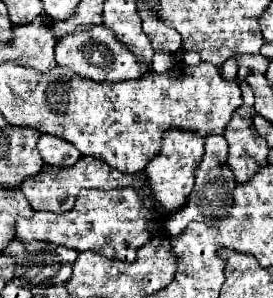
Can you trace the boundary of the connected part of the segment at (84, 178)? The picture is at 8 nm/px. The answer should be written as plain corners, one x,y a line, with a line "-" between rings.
82,157
74,167
50,167
44,165
44,169
38,175
26,177
26,181
22,181
20,189
26,195
28,203
32,205
32,209
40,209
40,211
68,211
74,207
74,199
78,197
80,189
118,189
118,187
140,187
144,183
144,175
142,173
134,173
134,175
124,175
118,169
106,165
100,159
94,157

